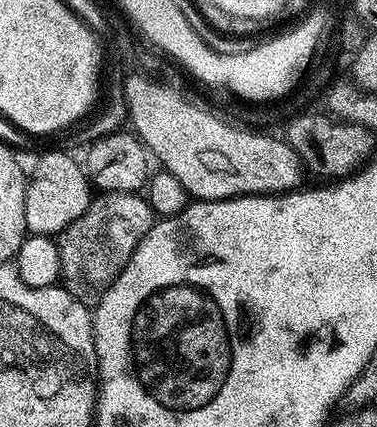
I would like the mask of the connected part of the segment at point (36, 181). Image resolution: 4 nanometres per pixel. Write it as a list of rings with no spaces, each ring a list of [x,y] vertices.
[[[52,151],[42,156],[31,171],[25,195],[25,223],[32,235],[55,236],[87,210],[92,200],[92,186],[85,168],[70,155]]]

